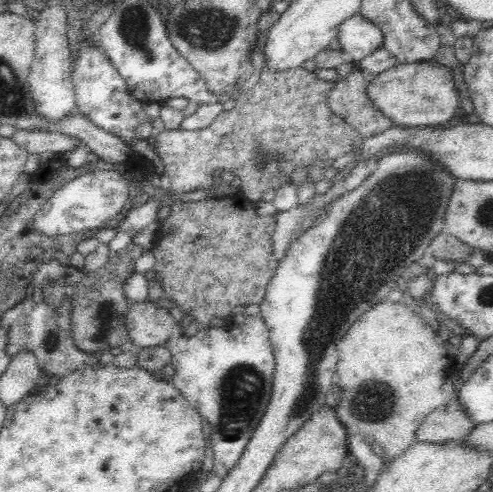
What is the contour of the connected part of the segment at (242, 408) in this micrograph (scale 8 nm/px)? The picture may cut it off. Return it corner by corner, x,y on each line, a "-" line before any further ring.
248,316
240,328
199,329
193,336
176,334
165,342
174,374
168,380
208,420
214,469
226,476
241,458
266,412
273,389
275,356
262,316

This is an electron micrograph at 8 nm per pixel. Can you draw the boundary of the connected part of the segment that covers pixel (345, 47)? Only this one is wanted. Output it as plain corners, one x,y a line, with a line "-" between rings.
358,13
340,24
337,40
348,61
356,63
381,47
382,31

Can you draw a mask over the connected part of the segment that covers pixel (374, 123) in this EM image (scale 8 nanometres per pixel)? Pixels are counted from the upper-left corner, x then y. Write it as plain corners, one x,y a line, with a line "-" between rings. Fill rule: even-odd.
353,68
329,92
326,100
330,111
354,127
364,139
396,126
392,119
380,113
366,95
366,88
374,77
372,73

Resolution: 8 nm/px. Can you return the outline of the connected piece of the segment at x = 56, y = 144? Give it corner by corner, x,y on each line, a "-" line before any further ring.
16,129
10,139
29,153
41,154
43,152
52,152
59,156
81,144
80,139
66,136
62,133
22,129

